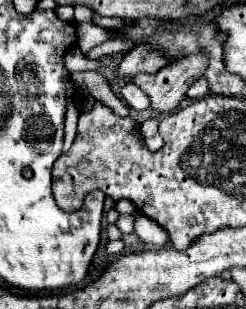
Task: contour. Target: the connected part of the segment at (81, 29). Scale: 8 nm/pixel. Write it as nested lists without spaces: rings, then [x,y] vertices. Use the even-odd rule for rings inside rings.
[[[77,22],[77,46],[81,52],[89,52],[93,46],[107,40],[107,32],[91,22]]]

